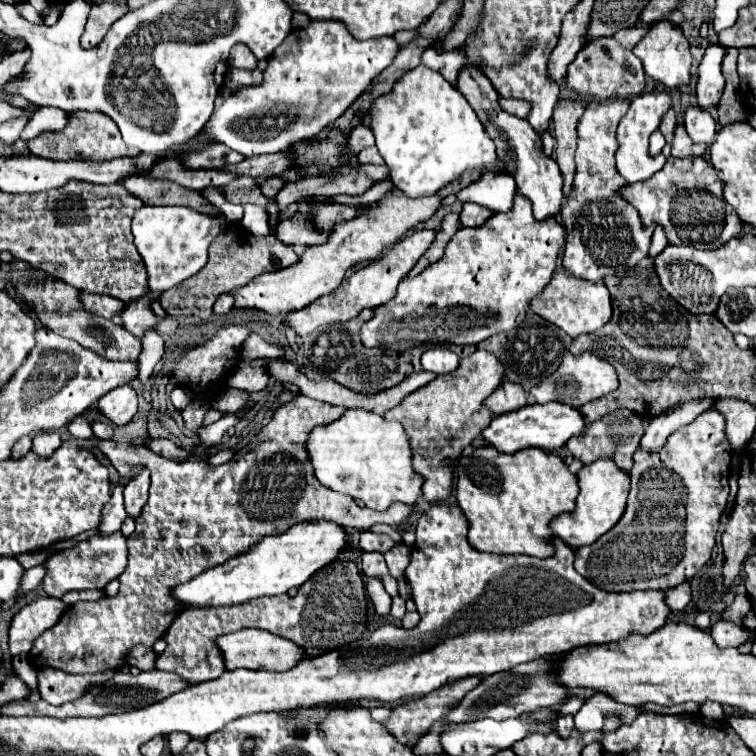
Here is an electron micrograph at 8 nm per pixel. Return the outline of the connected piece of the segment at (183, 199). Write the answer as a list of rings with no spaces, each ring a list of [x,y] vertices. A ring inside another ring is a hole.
[[[129,177],[127,181],[123,181],[123,187],[147,205],[187,205],[201,213],[219,213],[219,209],[213,207],[207,199],[203,199],[201,193],[183,189],[181,185],[175,185],[171,181],[151,177]]]

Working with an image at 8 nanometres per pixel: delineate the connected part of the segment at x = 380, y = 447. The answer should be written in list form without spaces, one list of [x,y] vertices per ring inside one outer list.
[[[349,409],[341,419],[315,427],[307,449],[315,475],[325,487],[361,499],[373,511],[387,511],[397,501],[413,507],[419,499],[423,475],[413,469],[409,437],[397,421],[385,421],[367,409]]]

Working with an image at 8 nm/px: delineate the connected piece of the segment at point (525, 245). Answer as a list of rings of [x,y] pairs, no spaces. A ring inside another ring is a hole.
[[[517,195],[515,205],[509,213],[493,215],[487,219],[487,223],[475,229],[461,227],[451,237],[445,247],[445,255],[437,263],[433,263],[415,277],[405,277],[397,287],[397,295],[391,301],[379,305],[375,309],[375,315],[361,327],[361,341],[367,347],[403,351],[417,345],[477,345],[495,333],[511,331],[525,321],[525,313],[529,309],[531,299],[539,295],[551,281],[563,245],[565,229],[561,227],[561,223],[553,219],[543,223],[537,221],[531,213],[531,201],[527,201],[527,197],[523,195]]]

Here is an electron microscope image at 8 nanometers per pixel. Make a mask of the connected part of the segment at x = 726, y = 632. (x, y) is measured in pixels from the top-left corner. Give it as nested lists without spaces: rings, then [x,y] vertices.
[[[717,621],[711,635],[719,647],[739,647],[741,643],[751,641],[751,631],[731,621]]]

